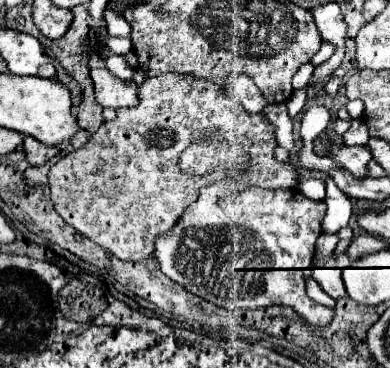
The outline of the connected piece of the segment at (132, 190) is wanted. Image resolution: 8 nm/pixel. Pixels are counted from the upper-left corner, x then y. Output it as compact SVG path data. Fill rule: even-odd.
M178 73L148 77L138 87L138 105L122 107L116 113L116 119L106 121L86 147L56 161L48 179L56 213L118 259L142 261L152 255L156 235L176 225L182 211L198 199L200 187L216 181L218 173L188 175L180 169L180 155L196 139L216 131L226 141L236 137L250 153L250 169L244 175L254 185L294 189L298 183L298 169L274 157L274 127L260 115L244 111L212 81L184 79Z

